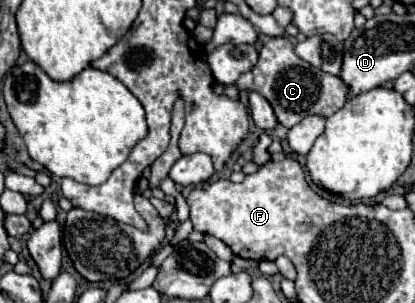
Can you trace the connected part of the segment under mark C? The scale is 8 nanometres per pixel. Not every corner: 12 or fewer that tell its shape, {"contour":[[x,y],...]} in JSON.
{"contour":[[287,37],[269,39],[235,83],[257,91],[285,127],[331,117],[339,77],[307,65]]}

